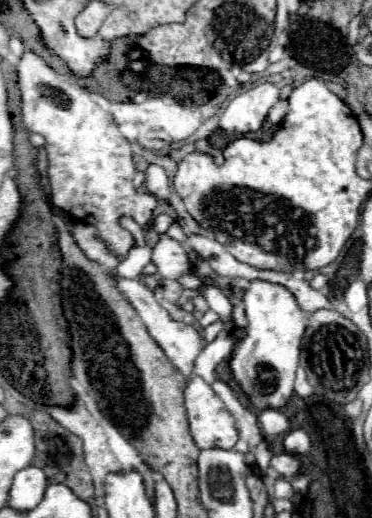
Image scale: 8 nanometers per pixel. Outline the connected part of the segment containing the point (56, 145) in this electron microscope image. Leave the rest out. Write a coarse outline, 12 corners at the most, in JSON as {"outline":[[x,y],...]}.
{"outline":[[39,55],[17,71],[23,125],[45,137],[51,205],[97,227],[123,261],[155,195],[133,187],[133,153],[172,179],[115,107]]}

